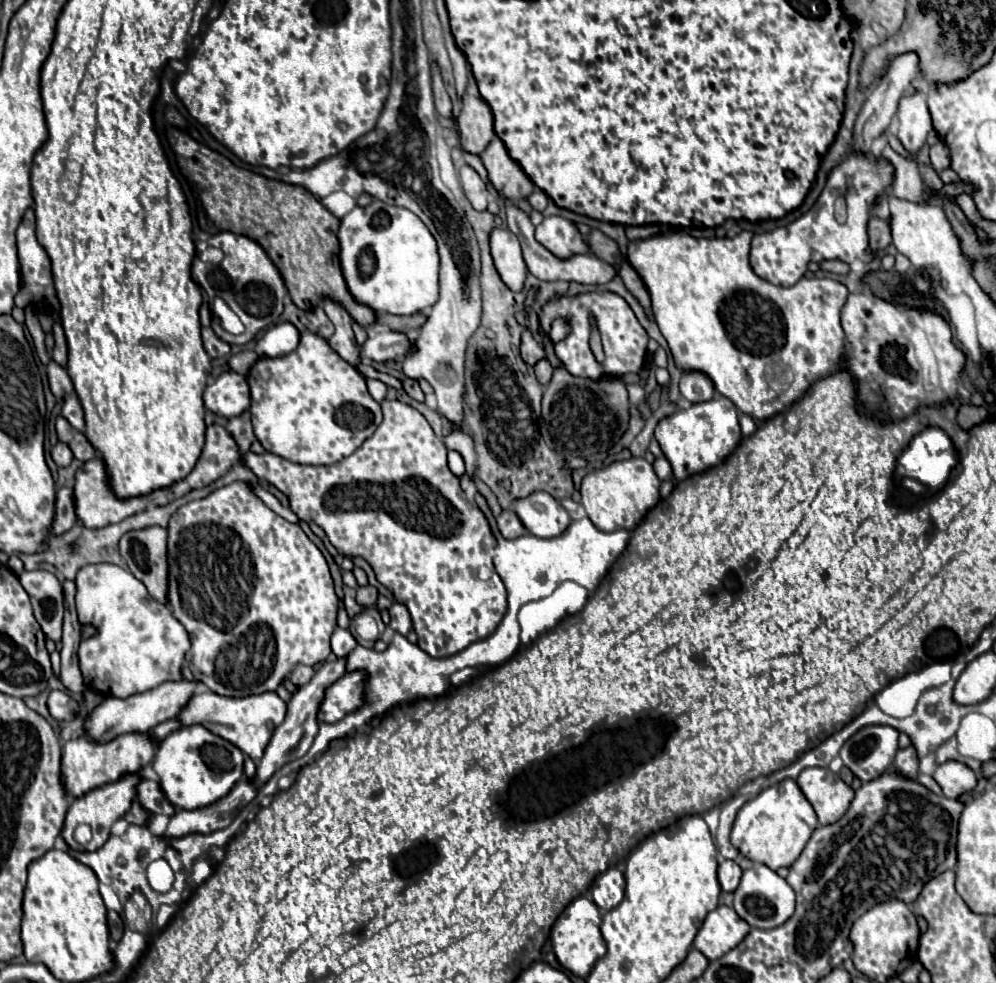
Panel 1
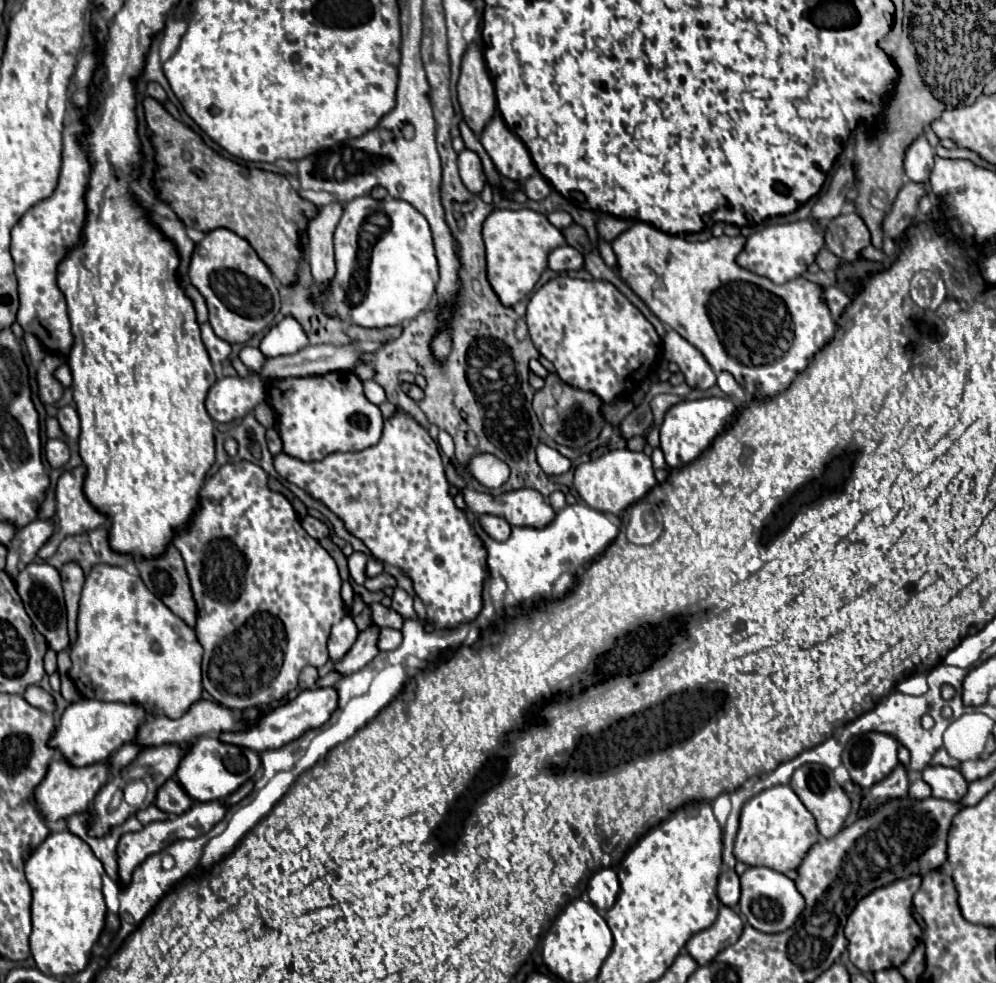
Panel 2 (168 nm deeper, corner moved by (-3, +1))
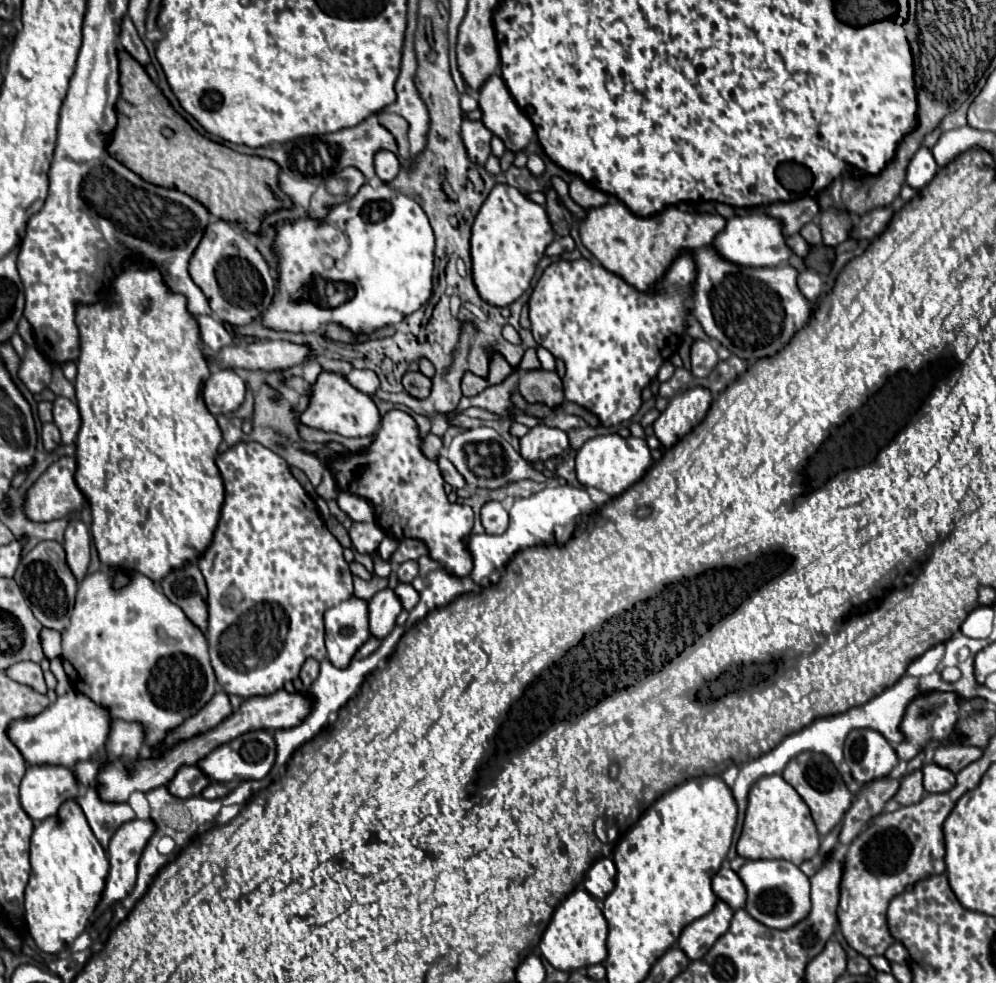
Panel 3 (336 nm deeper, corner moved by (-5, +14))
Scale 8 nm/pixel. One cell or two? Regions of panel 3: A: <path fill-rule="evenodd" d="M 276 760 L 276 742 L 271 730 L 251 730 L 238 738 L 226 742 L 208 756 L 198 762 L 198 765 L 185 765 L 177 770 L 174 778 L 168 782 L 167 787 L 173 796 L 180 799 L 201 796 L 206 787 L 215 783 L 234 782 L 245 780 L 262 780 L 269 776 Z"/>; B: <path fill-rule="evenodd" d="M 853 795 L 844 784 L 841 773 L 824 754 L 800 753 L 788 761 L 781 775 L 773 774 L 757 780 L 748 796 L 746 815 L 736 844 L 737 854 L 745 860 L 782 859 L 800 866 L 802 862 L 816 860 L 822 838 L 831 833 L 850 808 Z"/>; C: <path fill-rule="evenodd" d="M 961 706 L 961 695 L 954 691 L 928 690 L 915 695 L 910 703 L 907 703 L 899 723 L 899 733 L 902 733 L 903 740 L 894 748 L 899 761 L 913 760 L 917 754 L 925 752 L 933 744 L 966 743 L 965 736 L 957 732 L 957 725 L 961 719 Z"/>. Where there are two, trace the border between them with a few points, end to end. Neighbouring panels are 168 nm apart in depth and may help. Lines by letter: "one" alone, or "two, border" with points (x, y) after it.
A: two, border (198, 765), (205, 774), (213, 783)
B: two, border (781, 774), (781, 777), (806, 804), (812, 815), (816, 831), (822, 837)
C: one

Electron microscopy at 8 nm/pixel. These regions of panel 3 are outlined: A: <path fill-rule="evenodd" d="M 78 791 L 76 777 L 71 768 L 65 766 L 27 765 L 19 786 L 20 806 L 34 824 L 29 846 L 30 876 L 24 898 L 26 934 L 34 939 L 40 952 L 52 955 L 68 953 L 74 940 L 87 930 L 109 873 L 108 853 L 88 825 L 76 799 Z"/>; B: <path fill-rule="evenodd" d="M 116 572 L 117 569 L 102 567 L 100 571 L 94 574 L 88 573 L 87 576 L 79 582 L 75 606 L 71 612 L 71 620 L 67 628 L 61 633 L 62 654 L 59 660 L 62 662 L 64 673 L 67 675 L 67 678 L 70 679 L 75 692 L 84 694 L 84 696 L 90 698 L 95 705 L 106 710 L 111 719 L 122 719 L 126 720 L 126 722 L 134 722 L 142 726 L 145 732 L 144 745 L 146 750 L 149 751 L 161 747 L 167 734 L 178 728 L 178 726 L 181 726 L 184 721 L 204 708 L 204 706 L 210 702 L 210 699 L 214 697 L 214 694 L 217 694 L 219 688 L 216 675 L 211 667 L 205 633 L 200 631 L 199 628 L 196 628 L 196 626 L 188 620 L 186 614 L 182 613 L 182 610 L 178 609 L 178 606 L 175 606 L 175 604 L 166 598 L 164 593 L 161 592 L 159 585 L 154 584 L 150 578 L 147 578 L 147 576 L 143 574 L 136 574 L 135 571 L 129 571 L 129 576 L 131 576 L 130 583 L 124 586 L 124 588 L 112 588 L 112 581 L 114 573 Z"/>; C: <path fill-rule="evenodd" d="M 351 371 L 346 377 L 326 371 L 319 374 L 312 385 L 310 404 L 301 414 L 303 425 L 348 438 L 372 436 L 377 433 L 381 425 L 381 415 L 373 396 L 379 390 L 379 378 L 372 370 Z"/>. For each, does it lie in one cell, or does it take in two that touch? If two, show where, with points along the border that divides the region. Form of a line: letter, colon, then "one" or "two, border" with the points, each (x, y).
A: two, border (75, 799), (66, 799), (59, 806), (55, 814), (41, 819), (34, 824)
B: one
C: two, border (345, 377), (354, 388), (372, 397)

